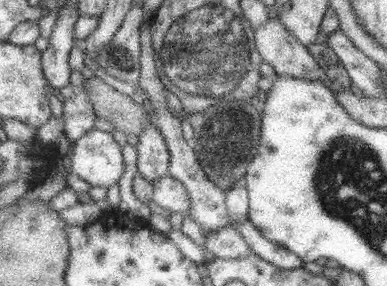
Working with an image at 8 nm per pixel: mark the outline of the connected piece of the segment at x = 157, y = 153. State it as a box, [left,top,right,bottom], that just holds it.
[138,124,171,183]

